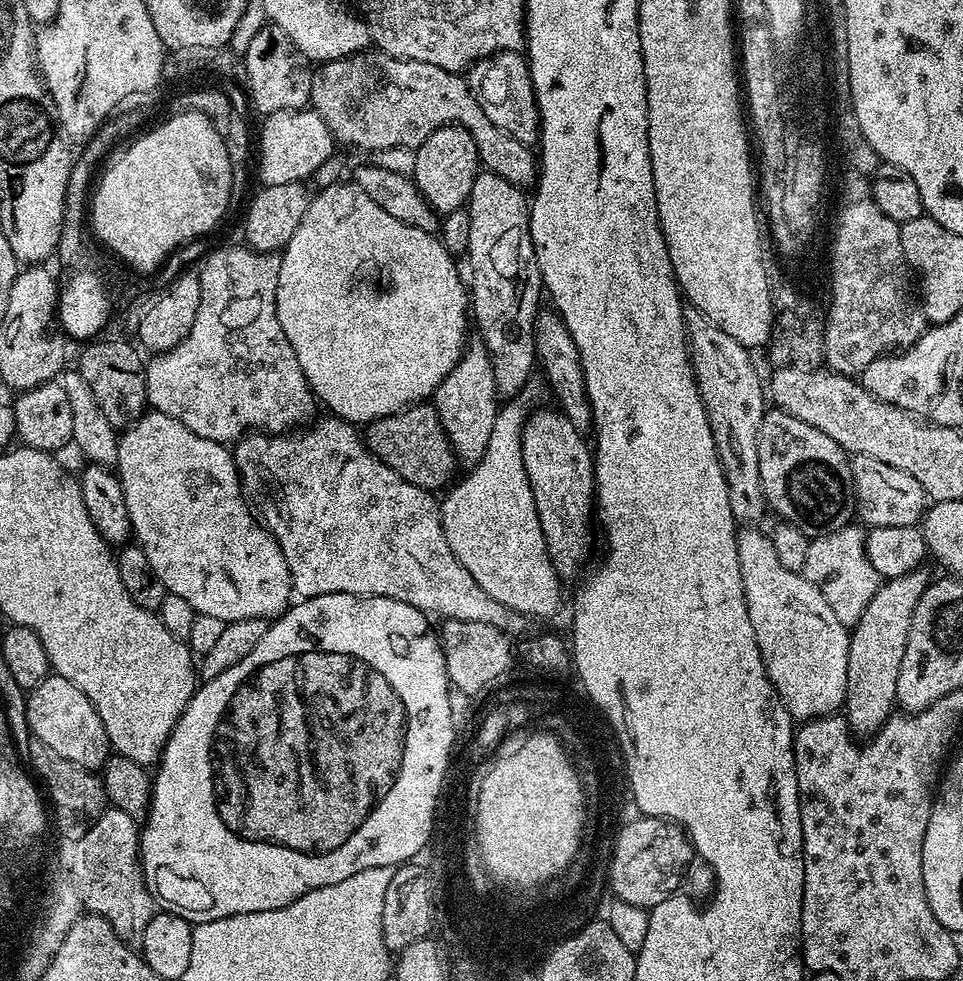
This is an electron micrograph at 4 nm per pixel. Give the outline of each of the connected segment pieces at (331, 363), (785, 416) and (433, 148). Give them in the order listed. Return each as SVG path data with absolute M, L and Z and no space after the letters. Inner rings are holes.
M341 182L332 184L329 188L319 189L312 196L310 206L306 210L306 214L302 218L302 222L294 230L294 234L290 238L290 242L282 250L280 256L280 273L278 274L278 290L276 291L276 313L278 314L278 322L282 322L282 330L286 330L286 338L290 338L290 346L294 346L294 354L298 354L298 366L302 366L302 374L306 374L308 384L312 388L312 394L316 397L321 405L324 404L336 416L341 416L341 421L347 422L352 426L366 426L372 420L377 420L383 416L389 416L395 412L400 412L404 408L411 408L413 404L427 401L435 392L436 387L442 382L442 378L446 378L446 374L450 374L450 370L454 370L454 366L460 360L466 351L466 339L464 340L464 331L470 328L470 292L460 281L460 272L456 269L457 262L454 256L444 248L444 244L439 235L427 232L426 230L418 230L418 226L410 226L406 222L398 222L398 218L386 214L386 210L382 210L382 206L378 206L378 202L374 202L364 191L354 182Z
M775 406L765 411L758 426L758 474L762 474L765 505L771 511L773 508L781 521L798 526L798 530L810 538L822 536L825 532L836 532L853 523L857 515L849 453L822 431Z
M444 124L415 149L415 154L412 181L430 207L438 214L464 208L470 190L474 190L474 178L482 170L478 146L472 135L458 124Z

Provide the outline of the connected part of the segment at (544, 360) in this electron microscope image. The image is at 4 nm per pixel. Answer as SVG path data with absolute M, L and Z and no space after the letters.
M541 307L536 313L534 346L539 371L544 371L544 376L548 379L549 386L552 387L552 396L557 400L555 403L559 411L574 422L574 430L585 434L591 433L593 431L592 411L584 385L584 371L578 354L578 346L574 346L574 338L570 338L570 330L566 330L560 316L551 307Z

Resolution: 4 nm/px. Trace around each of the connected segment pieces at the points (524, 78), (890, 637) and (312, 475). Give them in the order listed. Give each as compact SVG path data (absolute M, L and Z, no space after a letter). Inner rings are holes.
M495 52L492 56L477 60L467 69L466 79L478 106L482 106L486 118L490 118L490 122L494 122L498 130L506 130L510 138L529 146L539 141L540 115L536 95L528 61L520 52Z
M923 567L893 580L885 579L870 598L870 606L862 610L862 618L851 625L846 658L846 694L842 705L843 715L853 733L871 734L893 715L897 707L898 670L902 670L902 654L906 654L906 638L910 634L910 618L914 618L914 606L927 590L930 577Z
M318 424L311 430L300 430L295 434L250 432L241 436L234 444L234 459L236 461L236 473L240 476L240 487L243 489L245 497L251 500L255 509L259 513L261 513L260 511L264 512L263 523L278 542L282 554L286 558L286 566L290 570L292 586L297 597L307 598L310 596L325 596L326 594L385 596L386 598L394 598L398 602L406 602L410 606L414 606L419 612L432 618L440 616L439 618L444 620L486 622L490 626L502 629L506 634L513 634L512 632L524 634L529 631L529 617L502 606L502 602L494 602L494 598L490 598L490 594L486 594L486 590L482 590L482 586L478 586L478 582L474 582L470 570L466 570L466 566L462 566L458 562L454 550L450 550L450 542L446 542L446 534L440 517L440 504L438 500L432 497L435 495L429 489L414 486L414 482L406 482L406 478L402 478L397 472L390 470L390 466L383 464L365 446L361 433L355 427L331 428L328 424Z

